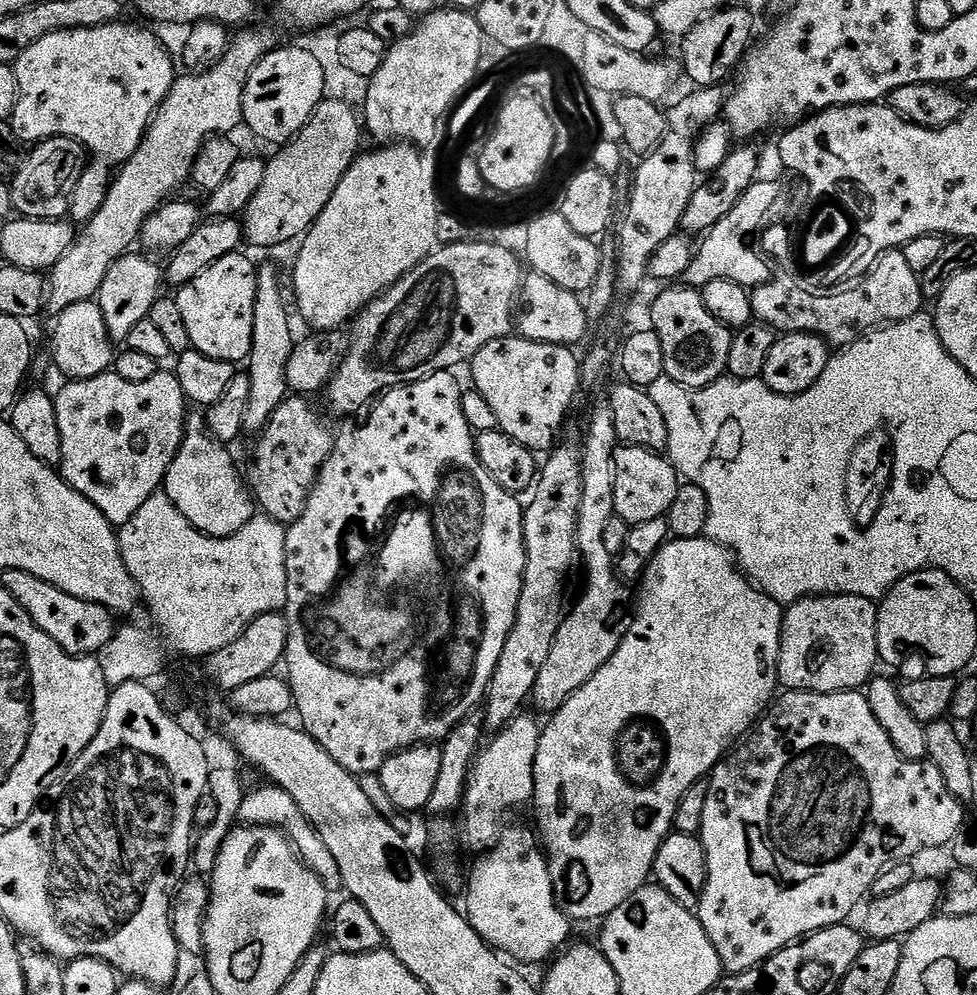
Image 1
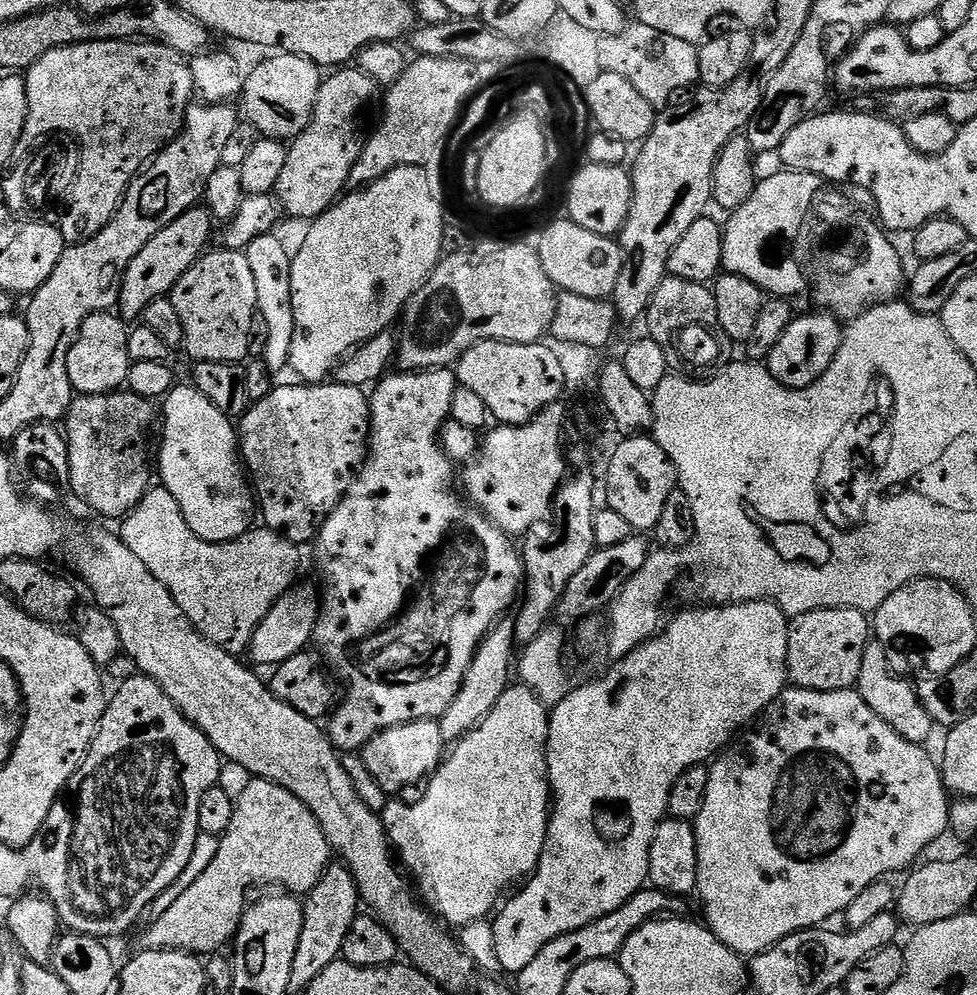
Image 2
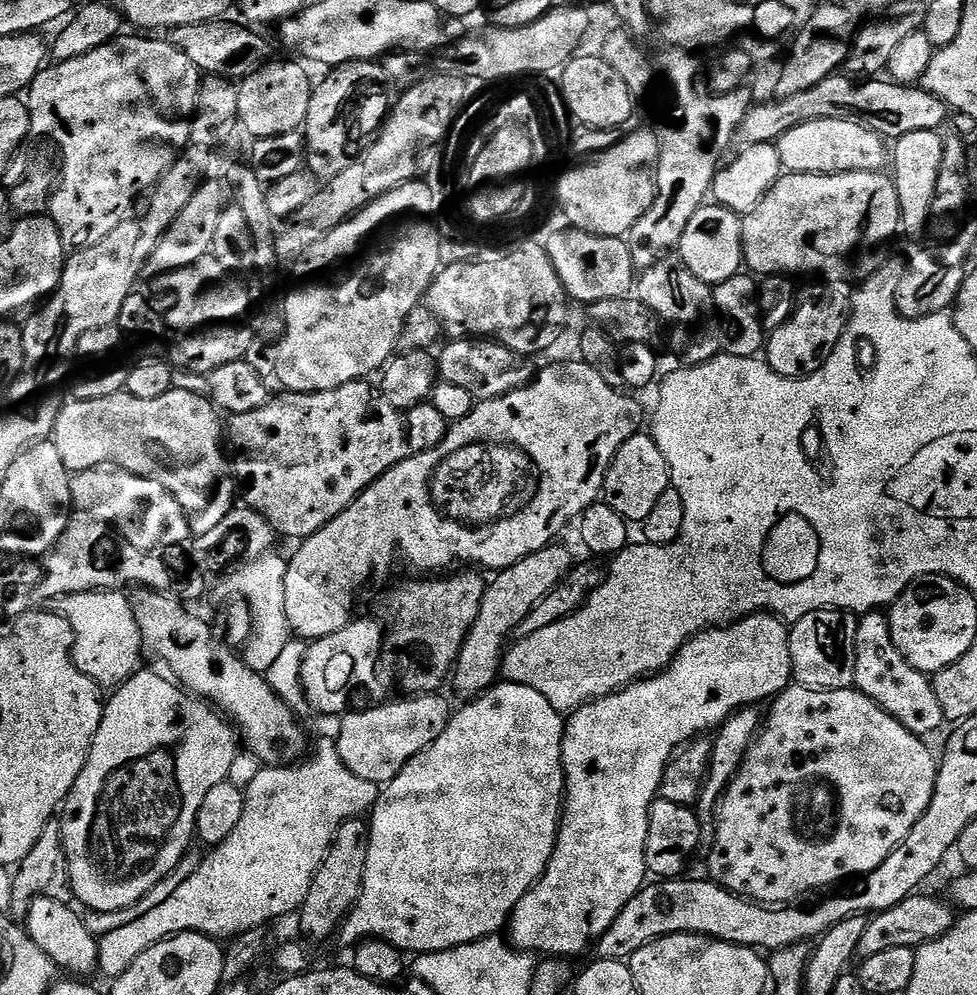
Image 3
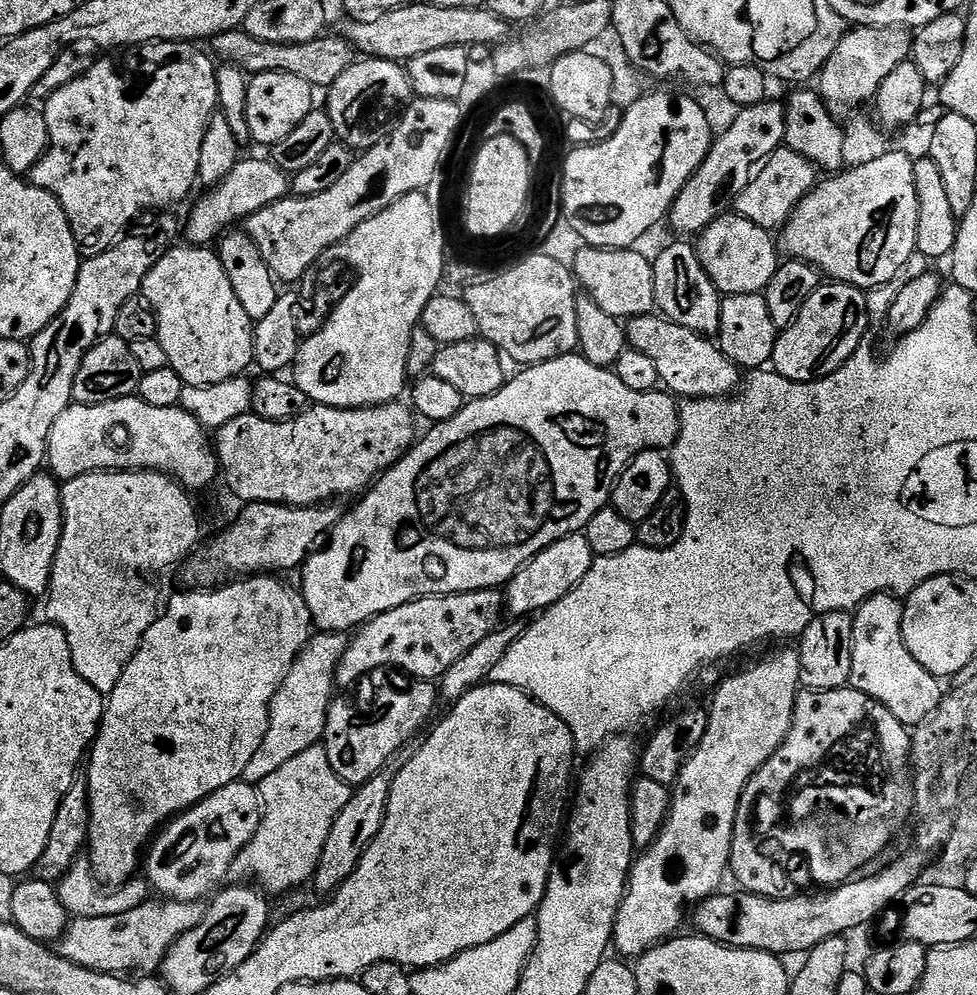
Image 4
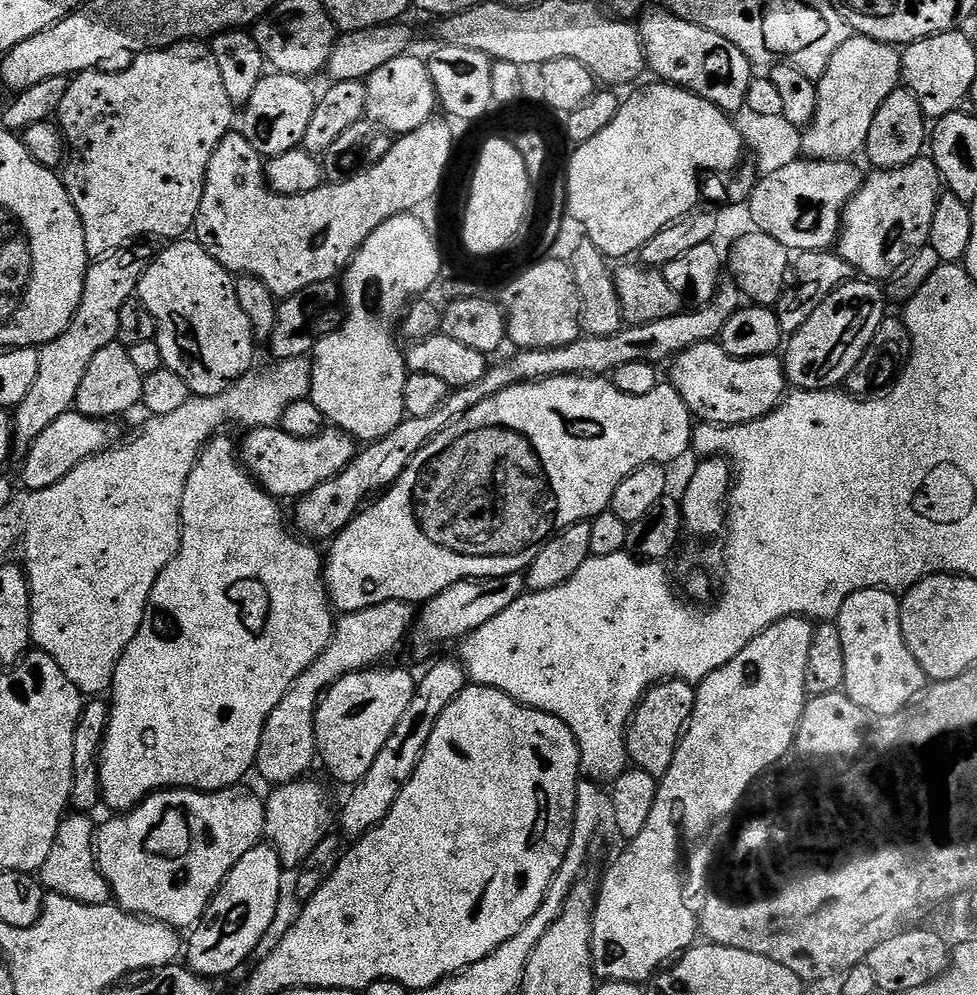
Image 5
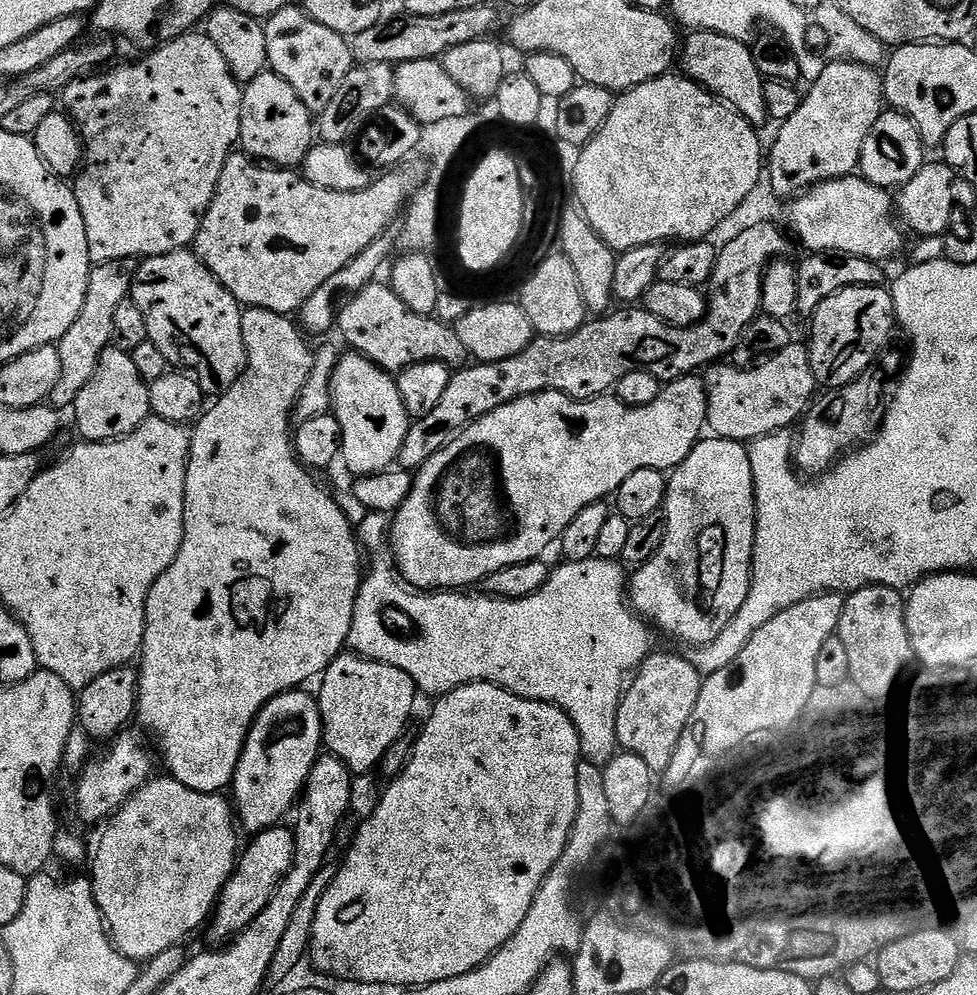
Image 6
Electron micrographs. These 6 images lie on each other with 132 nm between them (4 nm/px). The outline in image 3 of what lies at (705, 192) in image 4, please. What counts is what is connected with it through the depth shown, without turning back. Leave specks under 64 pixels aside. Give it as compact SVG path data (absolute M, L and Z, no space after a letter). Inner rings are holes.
M848 74L830 75L822 82L818 82L818 86L810 86L810 90L802 90L802 94L772 98L769 104L759 104L749 108L746 118L742 118L738 133L741 145L771 144L779 140L782 134L794 130L794 126L802 126L802 122L814 122L826 118L834 118L842 122L858 122L869 128L871 132L883 136L885 141L895 142L902 139L903 136L914 134L916 130L934 132L943 129L943 124L947 122L948 116L950 117L950 109L942 102L942 98L930 94L925 88L898 84L887 78L868 78L861 82Z

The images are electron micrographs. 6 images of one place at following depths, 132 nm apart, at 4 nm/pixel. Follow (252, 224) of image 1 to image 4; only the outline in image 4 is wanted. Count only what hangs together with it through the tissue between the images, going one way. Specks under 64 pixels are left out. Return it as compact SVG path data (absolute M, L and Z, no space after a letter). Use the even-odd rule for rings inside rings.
M375 58L357 59L350 70L327 89L326 96L326 111L336 131L336 140L353 150L367 150L387 138L414 99L405 65Z

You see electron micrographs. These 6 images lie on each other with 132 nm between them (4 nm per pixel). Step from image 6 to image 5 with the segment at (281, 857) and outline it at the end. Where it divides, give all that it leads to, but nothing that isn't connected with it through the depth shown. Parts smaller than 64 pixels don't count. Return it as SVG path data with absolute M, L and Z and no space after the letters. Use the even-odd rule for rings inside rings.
M271 843L255 844L250 850L246 850L246 854L242 854L242 858L238 858L238 862L230 870L230 874L209 902L208 909L204 911L204 917L200 919L199 924L191 929L190 935L192 937L189 940L187 937L187 967L191 968L193 972L197 972L199 976L217 978L216 976L230 975L235 968L242 967L251 958L252 951L256 952L259 949L263 935L266 934L266 930L273 922L275 911L278 910L278 904L282 899L280 872L282 873L280 856Z

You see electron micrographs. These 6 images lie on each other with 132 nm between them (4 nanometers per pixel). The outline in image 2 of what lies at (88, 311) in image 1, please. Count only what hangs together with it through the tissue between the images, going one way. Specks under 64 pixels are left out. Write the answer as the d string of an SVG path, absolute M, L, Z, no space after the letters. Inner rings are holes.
M111 311L99 312L82 322L66 358L66 374L70 374L73 393L81 396L106 396L109 392L125 387L128 368L133 364L126 350L127 337L125 321Z

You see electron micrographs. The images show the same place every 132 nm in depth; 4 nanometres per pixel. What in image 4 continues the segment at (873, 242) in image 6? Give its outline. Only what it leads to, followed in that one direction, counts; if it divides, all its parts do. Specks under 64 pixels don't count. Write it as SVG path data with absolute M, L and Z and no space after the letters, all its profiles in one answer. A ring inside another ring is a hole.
M781 146L769 160L765 160L760 165L746 186L746 190L742 190L742 194L736 196L735 215L754 222L754 226L762 226L769 230L783 229L784 223L792 217L792 212L798 206L798 202L802 202L802 198L806 193L812 191L817 183L818 169L816 165L811 164L806 158L802 158L802 154L798 154L786 146Z

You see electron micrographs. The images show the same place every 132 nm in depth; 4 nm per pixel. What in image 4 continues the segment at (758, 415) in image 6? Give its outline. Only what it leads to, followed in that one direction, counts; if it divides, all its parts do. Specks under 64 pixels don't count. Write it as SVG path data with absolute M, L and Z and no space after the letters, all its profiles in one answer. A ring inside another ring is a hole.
M660 314L635 316L627 321L628 348L641 351L654 362L659 383L673 397L690 400L718 400L727 398L742 384L742 372L730 358L722 354L719 343L700 336L686 326L678 326Z

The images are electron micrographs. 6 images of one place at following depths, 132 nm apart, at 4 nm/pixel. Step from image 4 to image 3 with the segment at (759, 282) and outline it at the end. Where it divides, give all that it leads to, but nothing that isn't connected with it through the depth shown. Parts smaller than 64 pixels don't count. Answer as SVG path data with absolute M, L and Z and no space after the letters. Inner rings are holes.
M715 202L705 203L704 207L698 210L698 214L690 218L686 234L682 234L678 259L687 266L690 274L694 274L694 278L706 282L709 286L726 282L741 275L745 267L743 229L744 221L736 213Z

